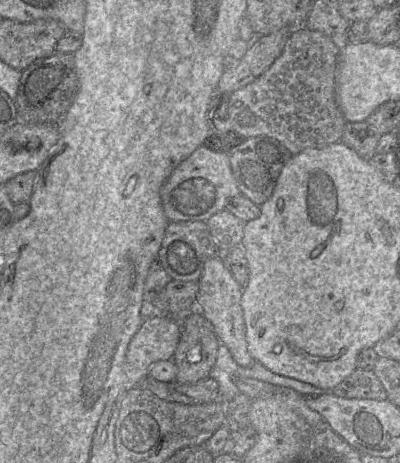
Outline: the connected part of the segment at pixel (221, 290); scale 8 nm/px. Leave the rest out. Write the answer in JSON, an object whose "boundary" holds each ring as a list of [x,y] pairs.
{"boundary":[[[223,254],[212,257],[204,263],[198,284],[196,309],[211,322],[220,342],[226,345],[234,360],[242,367],[250,366],[254,362],[254,359],[248,351],[246,340],[246,329],[241,307],[243,287],[232,276],[224,261]]]}

